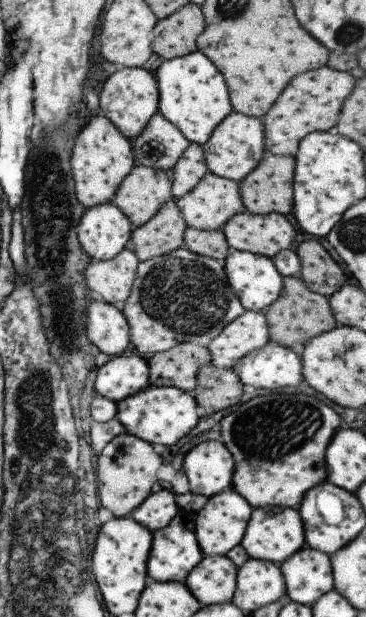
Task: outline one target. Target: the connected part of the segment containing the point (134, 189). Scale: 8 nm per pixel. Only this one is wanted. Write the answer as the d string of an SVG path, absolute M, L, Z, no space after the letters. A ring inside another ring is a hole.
M134 164L121 180L117 200L110 202L129 219L134 227L146 223L167 199L172 198L171 181L164 170Z

